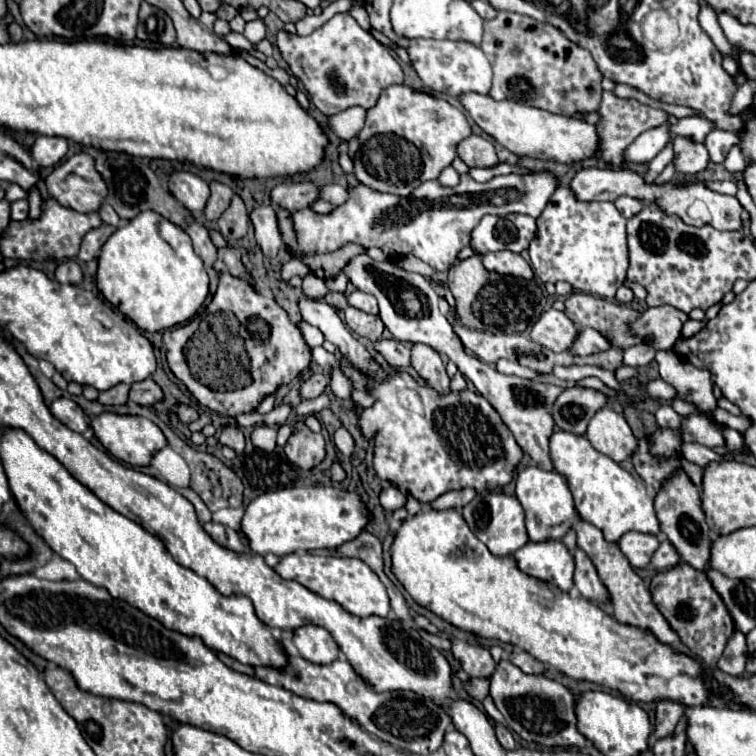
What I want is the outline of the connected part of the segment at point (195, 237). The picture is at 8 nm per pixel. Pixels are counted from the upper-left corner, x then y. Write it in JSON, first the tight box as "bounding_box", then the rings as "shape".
{"bounding_box":[183,221,217,267],"shape":[[[191,221],[191,223],[187,223],[187,225],[183,227],[183,231],[191,237],[195,253],[203,259],[203,263],[205,263],[207,267],[211,267],[213,261],[215,261],[215,257],[217,257],[217,247],[211,243],[207,229],[205,229],[203,225]]]}

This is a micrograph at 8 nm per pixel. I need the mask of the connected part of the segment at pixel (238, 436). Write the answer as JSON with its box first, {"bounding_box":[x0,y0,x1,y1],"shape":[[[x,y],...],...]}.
{"bounding_box":[219,425,245,455],"shape":[[[227,425],[227,427],[223,427],[219,441],[221,441],[223,445],[231,447],[237,455],[241,455],[243,449],[245,449],[245,437],[243,437],[243,433],[239,431],[239,427],[235,427],[235,425]]]}

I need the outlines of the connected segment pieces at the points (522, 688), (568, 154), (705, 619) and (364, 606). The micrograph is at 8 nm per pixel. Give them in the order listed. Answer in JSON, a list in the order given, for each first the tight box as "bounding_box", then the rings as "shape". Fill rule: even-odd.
[{"bounding_box":[489,661,585,747],"shape":[[[501,661],[493,673],[489,695],[495,707],[505,717],[509,729],[513,729],[521,739],[535,741],[547,747],[585,747],[585,737],[577,729],[575,695],[561,683],[523,673],[509,661]]]},{"bounding_box":[457,93,597,163],"shape":[[[461,93],[457,101],[467,109],[473,121],[503,147],[521,157],[533,157],[543,161],[557,163],[575,163],[589,159],[597,153],[597,135],[595,125],[585,123],[581,119],[571,119],[563,115],[551,115],[543,109],[535,109],[529,105],[521,105],[517,101],[495,101],[489,95],[479,93]]]},{"bounding_box":[649,563,735,657],"shape":[[[679,563],[667,571],[659,571],[649,585],[653,605],[667,619],[679,639],[699,657],[721,657],[727,641],[735,633],[735,623],[723,599],[703,571],[695,571],[687,563]]]},{"bounding_box":[275,553,391,617],"shape":[[[291,553],[281,559],[281,563],[275,567],[277,573],[281,573],[283,579],[293,579],[307,587],[309,591],[337,601],[343,609],[357,617],[387,617],[391,611],[391,601],[387,595],[385,585],[377,577],[377,573],[365,565],[361,559],[347,559],[347,557],[321,557],[311,553]]]}]

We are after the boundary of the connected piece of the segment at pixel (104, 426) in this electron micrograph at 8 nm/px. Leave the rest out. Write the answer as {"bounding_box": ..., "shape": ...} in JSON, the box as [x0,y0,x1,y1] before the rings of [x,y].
{"bounding_box":[91,413,167,467],"shape":[[[101,413],[97,417],[91,417],[91,427],[101,441],[101,445],[119,461],[133,465],[133,467],[147,467],[151,465],[153,455],[167,447],[167,439],[163,431],[149,419],[137,417],[137,415],[113,415],[113,413]]]}

